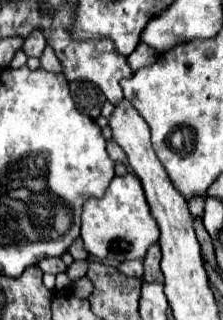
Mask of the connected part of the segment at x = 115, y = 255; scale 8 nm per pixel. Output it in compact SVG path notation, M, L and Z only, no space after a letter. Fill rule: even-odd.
M135 173L113 177L105 197L87 199L81 215L81 237L87 253L95 255L97 259L115 259L117 263L145 259L147 249L159 239L159 227L149 211L141 181Z

